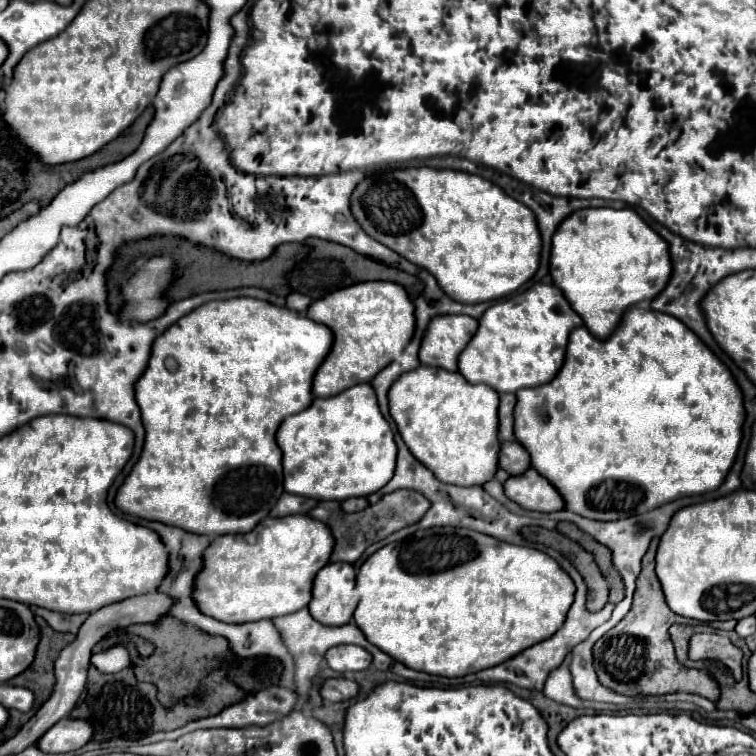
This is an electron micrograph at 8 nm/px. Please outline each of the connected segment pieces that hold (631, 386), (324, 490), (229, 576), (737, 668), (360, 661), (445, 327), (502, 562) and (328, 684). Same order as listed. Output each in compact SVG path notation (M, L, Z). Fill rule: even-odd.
M630 307L614 335L606 341L596 339L592 333L588 333L586 327L576 327L570 331L568 339L568 349L566 349L566 361L558 375L540 385L540 387L526 387L516 393L518 403L514 407L514 435L516 441L522 443L522 447L530 455L530 465L542 473L554 489L560 493L564 499L564 509L574 511L586 519L596 519L596 521L616 521L626 515L640 515L646 511L652 511L654 507L660 507L662 503L670 503L680 497L688 495L702 495L708 491L714 491L720 487L724 477L728 475L734 457L738 453L740 445L740 425L744 421L744 405L742 405L742 393L732 379L730 371L722 361L694 335L682 321L674 319L672 315L654 311L654 309L640 309L640 307Z
M368 383L354 385L328 399L316 397L308 409L284 419L276 431L276 443L282 449L284 489L292 495L316 501L366 497L394 475L394 435Z
M288 515L280 519L268 517L256 525L256 533L250 531L246 535L214 537L202 555L204 567L194 579L192 599L202 613L226 623L274 619L294 613L310 603L312 581L316 573L328 563L332 545L334 543L330 543L330 533L326 527L322 527L322 523L314 523L314 519L306 519L306 515Z
M694 635L690 639L690 651L688 651L688 659L692 661L702 661L702 659L714 659L720 663L724 663L734 679L742 679L742 651L728 639L722 635Z
M336 645L326 651L326 663L338 673L362 671L372 663L372 655L358 645Z
M468 315L432 317L420 345L420 361L430 367L456 371L458 355L476 333L478 321Z
M432 527L378 549L362 563L356 591L360 603L354 611L354 621L366 639L406 667L442 677L462 677L494 667L540 639L554 635L574 601L570 575L546 553L454 527Z
M336 677L336 679L324 679L320 685L320 695L324 701L344 701L352 699L358 693L358 685L352 679L346 677Z

